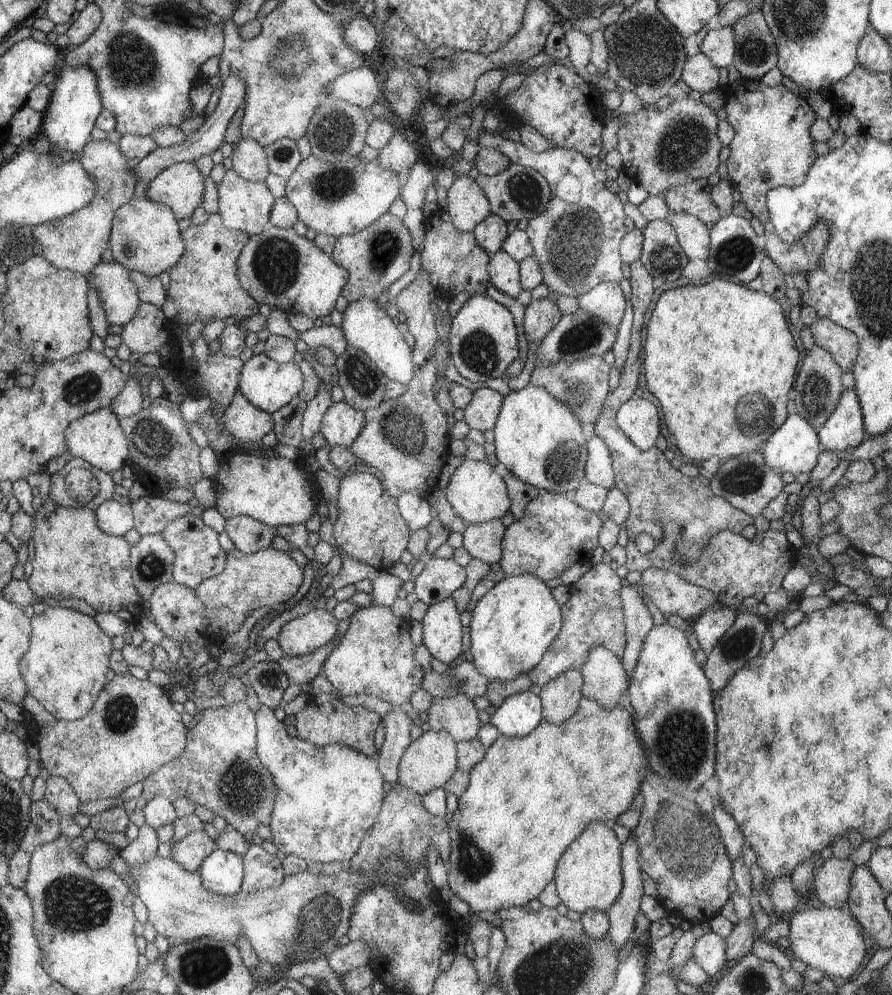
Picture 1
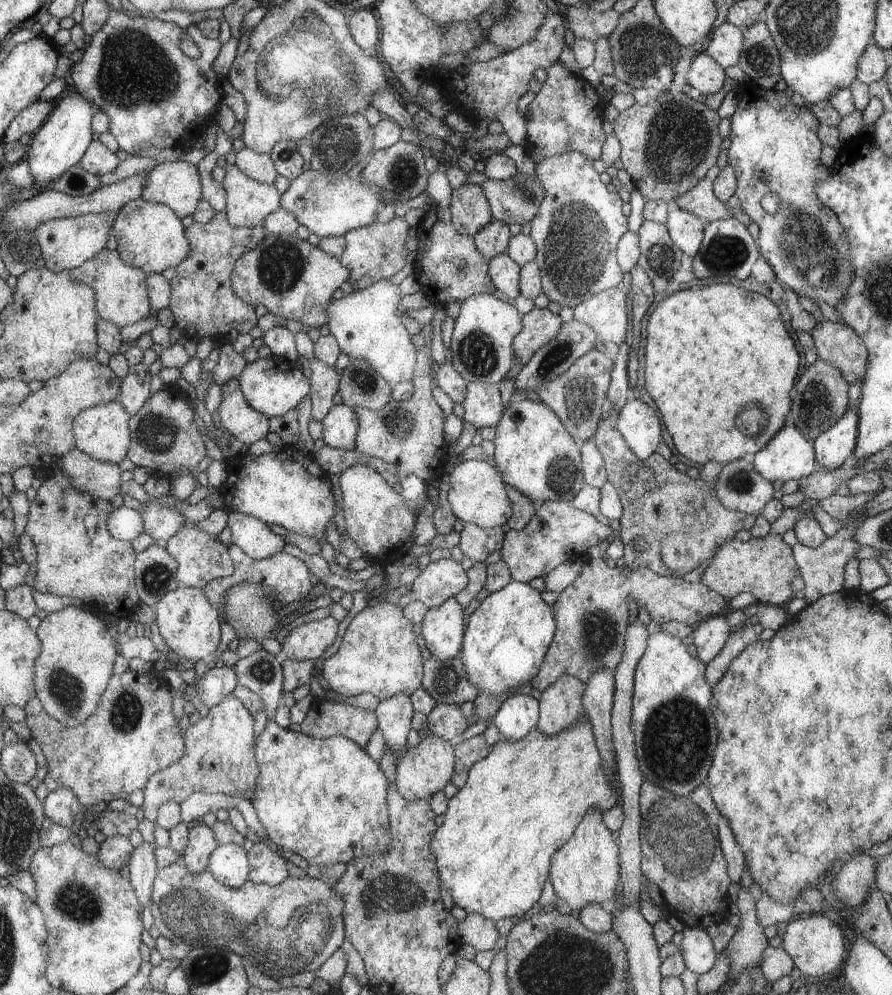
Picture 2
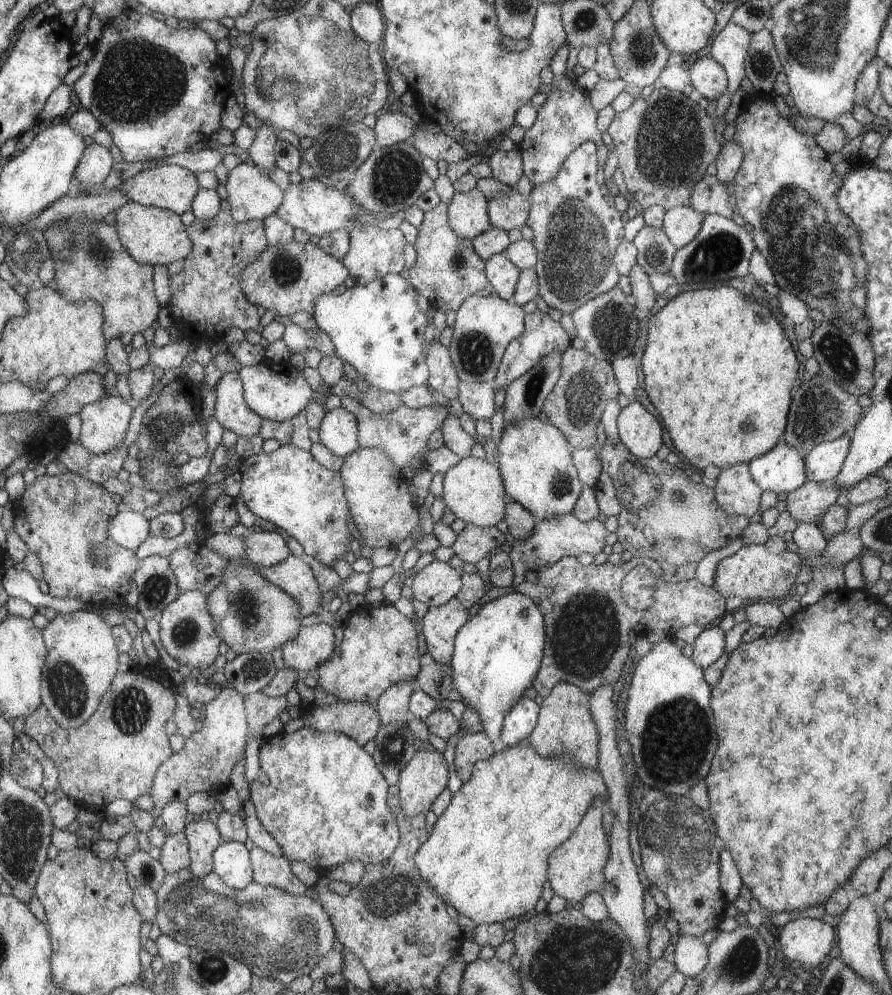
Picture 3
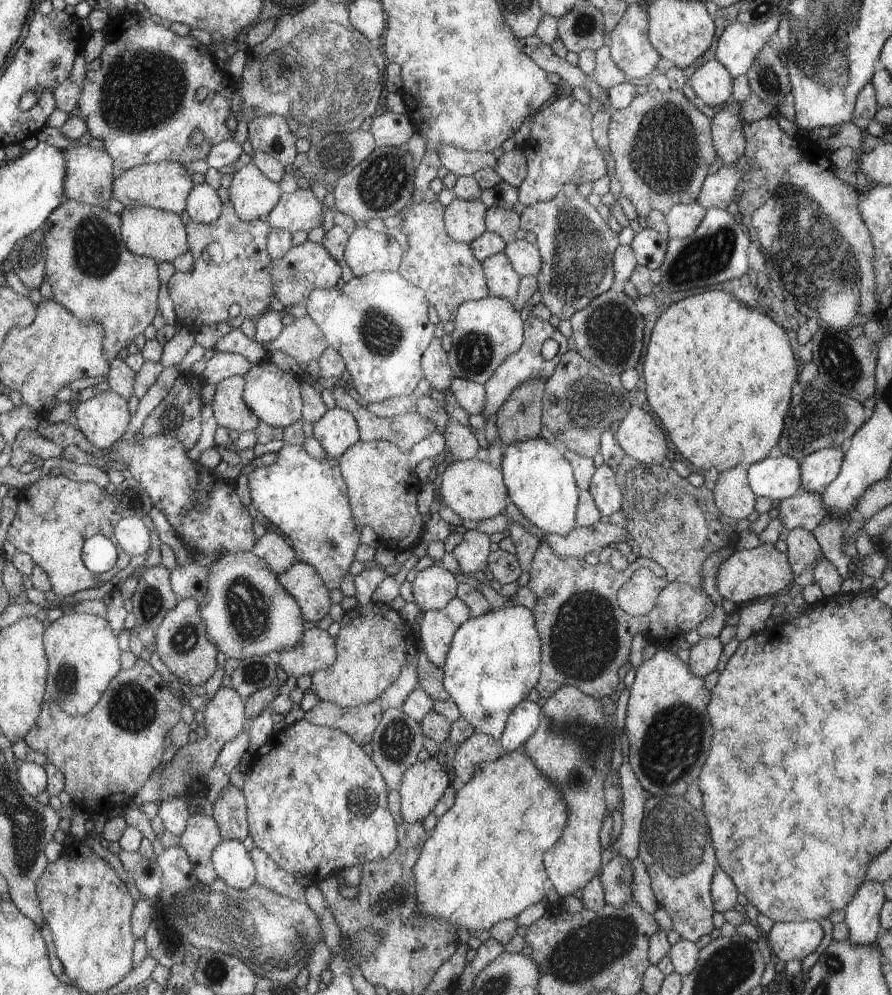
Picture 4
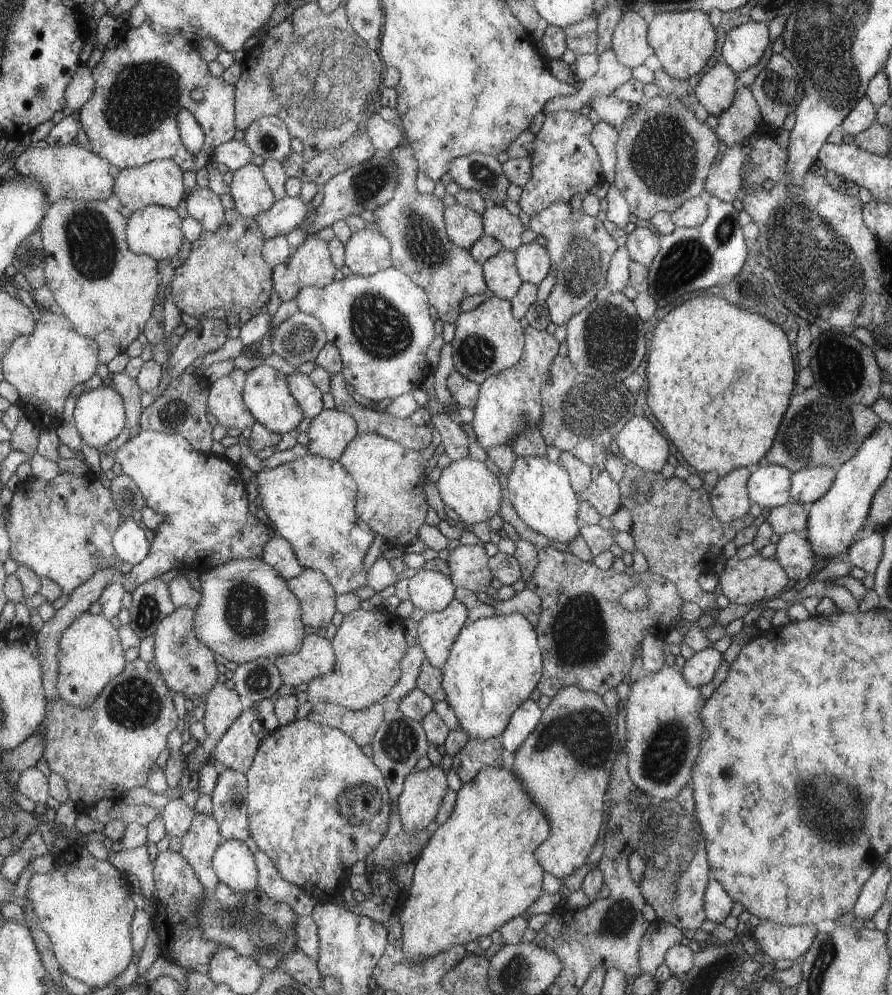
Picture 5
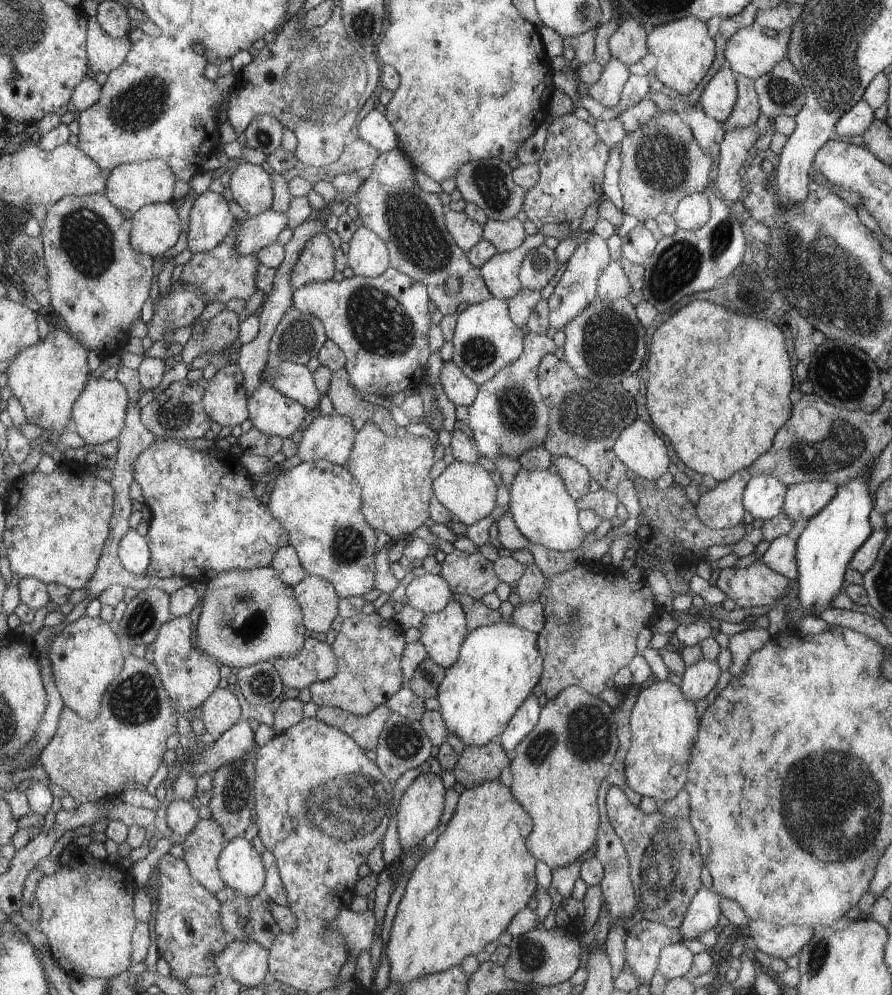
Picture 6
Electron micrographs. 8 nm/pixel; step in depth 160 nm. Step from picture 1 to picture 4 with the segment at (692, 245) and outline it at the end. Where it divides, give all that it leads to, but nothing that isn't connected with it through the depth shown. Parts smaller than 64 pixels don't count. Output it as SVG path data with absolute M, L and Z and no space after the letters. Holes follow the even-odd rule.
M698 201L672 206L665 215L665 222L669 228L667 238L688 238L700 226L706 212L706 208Z

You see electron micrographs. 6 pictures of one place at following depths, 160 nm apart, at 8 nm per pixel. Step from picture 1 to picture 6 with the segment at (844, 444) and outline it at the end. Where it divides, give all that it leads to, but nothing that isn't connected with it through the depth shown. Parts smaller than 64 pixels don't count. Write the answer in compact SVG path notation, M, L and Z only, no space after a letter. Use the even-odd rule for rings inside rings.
M828 481L798 483L787 488L783 512L793 522L816 516L837 493L837 486Z

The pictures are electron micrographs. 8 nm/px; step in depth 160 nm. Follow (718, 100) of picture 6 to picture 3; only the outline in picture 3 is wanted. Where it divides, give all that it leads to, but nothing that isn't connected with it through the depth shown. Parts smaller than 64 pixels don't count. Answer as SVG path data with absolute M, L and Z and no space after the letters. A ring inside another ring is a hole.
M711 56L695 61L689 68L691 85L710 102L728 92L726 71Z

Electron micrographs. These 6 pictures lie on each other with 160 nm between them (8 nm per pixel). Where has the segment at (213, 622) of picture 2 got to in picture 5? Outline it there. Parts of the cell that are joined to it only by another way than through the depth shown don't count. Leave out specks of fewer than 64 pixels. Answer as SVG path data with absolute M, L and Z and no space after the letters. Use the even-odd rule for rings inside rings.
M180 607L169 614L153 634L155 636L154 663L159 667L167 687L182 694L185 699L204 698L208 690L216 684L219 659L195 635L195 611L190 607Z

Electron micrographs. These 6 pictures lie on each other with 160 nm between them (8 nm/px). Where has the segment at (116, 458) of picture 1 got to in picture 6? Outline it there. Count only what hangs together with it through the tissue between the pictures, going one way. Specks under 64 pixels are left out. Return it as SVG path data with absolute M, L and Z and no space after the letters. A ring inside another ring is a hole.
M104 377L88 381L87 388L80 395L73 409L73 426L71 427L84 439L85 444L104 444L113 438L119 438L120 430L125 427L126 408L128 408L128 393L118 379L107 380Z

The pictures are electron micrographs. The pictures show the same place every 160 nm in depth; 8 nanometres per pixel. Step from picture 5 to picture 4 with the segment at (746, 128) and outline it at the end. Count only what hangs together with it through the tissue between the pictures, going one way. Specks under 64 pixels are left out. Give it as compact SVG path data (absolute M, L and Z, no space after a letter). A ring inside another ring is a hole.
M729 101L728 106L719 110L716 116L711 119L712 142L714 144L717 157L720 157L726 166L737 164L740 155L745 154L746 140L743 134L744 122L742 118L740 118L740 110L741 104Z

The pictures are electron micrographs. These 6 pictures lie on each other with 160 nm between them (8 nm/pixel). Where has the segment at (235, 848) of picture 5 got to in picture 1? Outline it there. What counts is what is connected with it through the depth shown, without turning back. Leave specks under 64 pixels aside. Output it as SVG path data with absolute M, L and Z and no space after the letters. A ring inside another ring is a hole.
M217 849L200 866L204 888L218 896L234 896L242 891L244 872L243 856Z

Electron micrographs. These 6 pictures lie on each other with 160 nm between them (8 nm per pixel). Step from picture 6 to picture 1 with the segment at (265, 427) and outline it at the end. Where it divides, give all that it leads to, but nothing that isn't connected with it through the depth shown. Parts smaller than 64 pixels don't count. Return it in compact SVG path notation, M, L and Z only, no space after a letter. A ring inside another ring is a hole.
M264 353L247 361L248 368L244 368L244 388L238 390L255 408L274 413L289 404L302 390L304 378L293 361L279 363Z

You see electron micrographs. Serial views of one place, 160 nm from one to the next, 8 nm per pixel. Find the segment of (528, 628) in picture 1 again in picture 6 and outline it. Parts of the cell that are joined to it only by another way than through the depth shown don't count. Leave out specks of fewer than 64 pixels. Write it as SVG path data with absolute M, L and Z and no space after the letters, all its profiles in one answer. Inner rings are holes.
M500 621L490 626L483 626L473 630L467 639L463 642L463 646L460 650L459 660L452 667L446 670L446 678L442 682L442 686L439 687L438 696L439 710L445 722L446 728L449 732L458 737L465 745L476 745L477 747L486 746L490 743L494 736L502 734L507 730L511 722L511 718L515 715L515 712L519 710L520 705L532 694L532 689L536 684L540 682L541 674L543 671L543 658L538 647L538 633L532 632L529 629L517 627L512 623L506 623Z

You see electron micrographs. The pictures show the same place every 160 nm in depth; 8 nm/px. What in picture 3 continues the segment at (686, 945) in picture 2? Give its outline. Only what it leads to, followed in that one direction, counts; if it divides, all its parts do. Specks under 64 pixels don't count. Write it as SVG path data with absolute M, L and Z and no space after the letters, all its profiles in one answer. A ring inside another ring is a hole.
M680 936L675 945L674 958L676 970L684 976L693 978L708 962L708 947L701 937Z

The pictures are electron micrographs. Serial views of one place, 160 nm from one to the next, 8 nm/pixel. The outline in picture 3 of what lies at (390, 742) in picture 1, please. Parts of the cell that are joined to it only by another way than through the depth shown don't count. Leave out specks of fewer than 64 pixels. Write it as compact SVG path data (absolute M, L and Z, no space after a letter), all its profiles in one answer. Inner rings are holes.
M410 679L393 684L379 696L374 706L382 717L382 725L410 719L410 700L415 690L416 682Z

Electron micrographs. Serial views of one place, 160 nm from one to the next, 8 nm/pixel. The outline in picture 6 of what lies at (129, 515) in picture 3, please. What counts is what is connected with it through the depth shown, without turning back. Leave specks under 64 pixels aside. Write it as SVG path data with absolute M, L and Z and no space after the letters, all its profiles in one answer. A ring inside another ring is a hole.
M130 529L121 540L117 555L122 566L128 572L143 577L149 574L151 564L150 542L146 536L140 535L136 529Z

